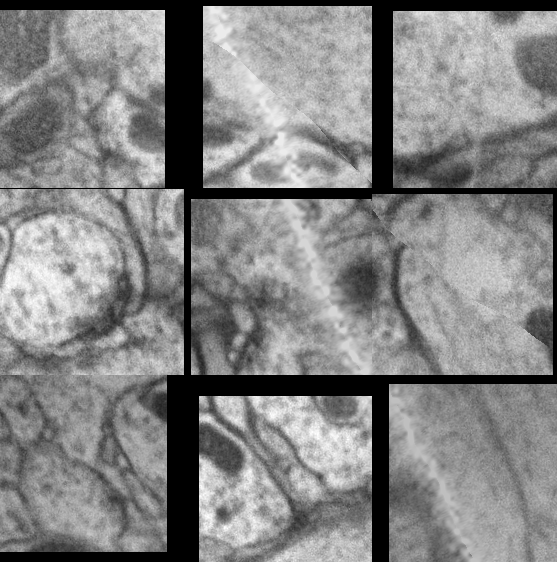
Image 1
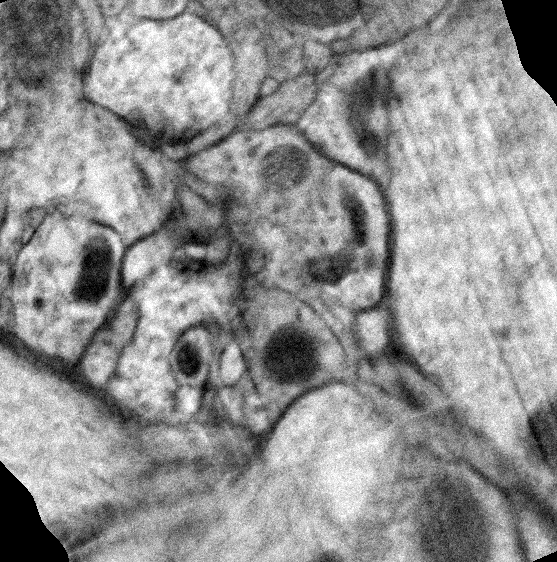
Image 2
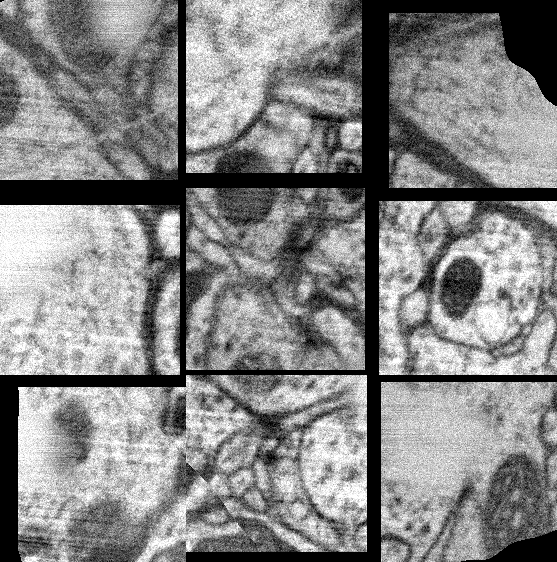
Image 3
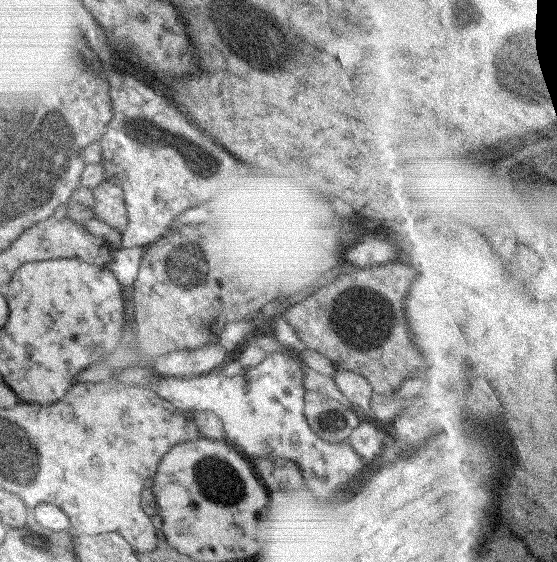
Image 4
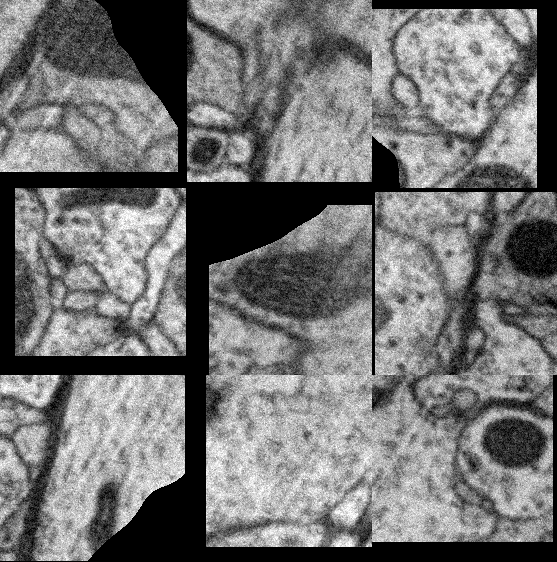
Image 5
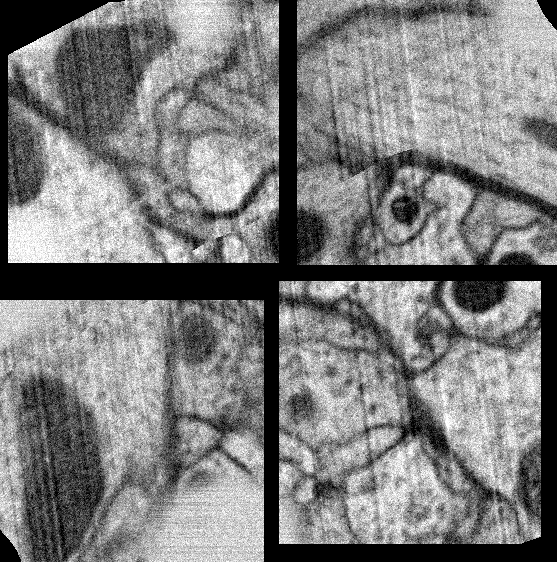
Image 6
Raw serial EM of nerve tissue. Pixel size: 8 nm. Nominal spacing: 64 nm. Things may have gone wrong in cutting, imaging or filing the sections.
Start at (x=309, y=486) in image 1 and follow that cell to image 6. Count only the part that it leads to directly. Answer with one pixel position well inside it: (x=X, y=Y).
(x=510, y=211)

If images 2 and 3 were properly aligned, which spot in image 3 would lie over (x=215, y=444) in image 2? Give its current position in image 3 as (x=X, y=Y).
(x=322, y=93)

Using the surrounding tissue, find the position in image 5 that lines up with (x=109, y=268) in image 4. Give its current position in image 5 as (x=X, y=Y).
(x=129, y=337)

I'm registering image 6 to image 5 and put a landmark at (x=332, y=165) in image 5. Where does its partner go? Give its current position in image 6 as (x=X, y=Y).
(x=416, y=98)

